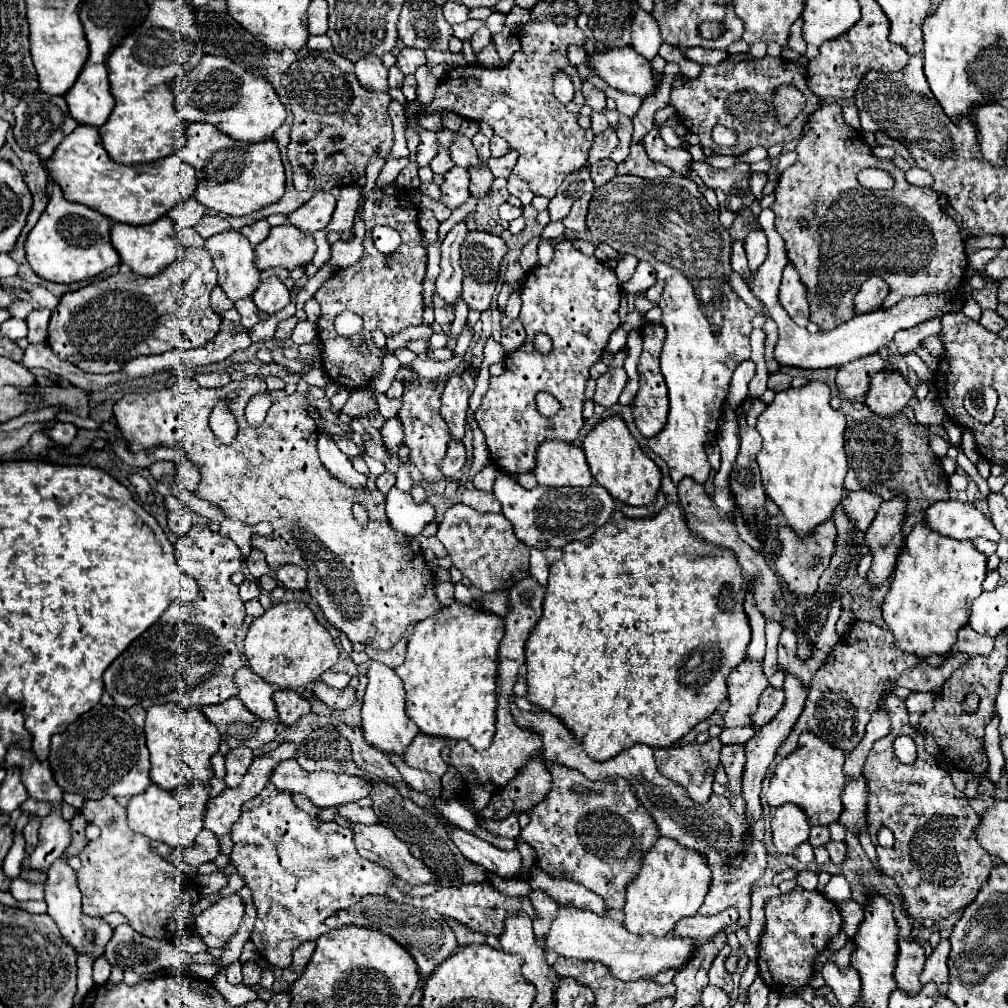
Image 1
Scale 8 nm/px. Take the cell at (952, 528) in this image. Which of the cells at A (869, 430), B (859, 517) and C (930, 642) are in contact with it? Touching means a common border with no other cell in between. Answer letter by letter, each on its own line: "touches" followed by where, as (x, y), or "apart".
A: touches (936, 502)
B: apart
C: touches (944, 534)

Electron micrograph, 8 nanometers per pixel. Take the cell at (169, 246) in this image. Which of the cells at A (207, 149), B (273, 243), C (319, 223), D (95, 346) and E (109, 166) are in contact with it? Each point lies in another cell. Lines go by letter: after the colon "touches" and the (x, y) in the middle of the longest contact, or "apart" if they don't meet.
A: apart
B: apart
C: apart
D: touches (160, 270)
E: touches (140, 224)

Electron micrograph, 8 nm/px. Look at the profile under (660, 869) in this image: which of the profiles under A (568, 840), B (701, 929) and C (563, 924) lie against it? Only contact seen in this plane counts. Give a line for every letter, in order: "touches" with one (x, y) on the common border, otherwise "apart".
A: touches (638, 872)
B: touches (683, 918)
C: touches (645, 935)

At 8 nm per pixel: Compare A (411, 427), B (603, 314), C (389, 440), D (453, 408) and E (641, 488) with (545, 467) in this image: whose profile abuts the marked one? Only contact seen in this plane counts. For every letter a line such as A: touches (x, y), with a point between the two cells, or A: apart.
A: apart
B: touches (545, 441)
C: apart
D: apart
E: touches (587, 464)

